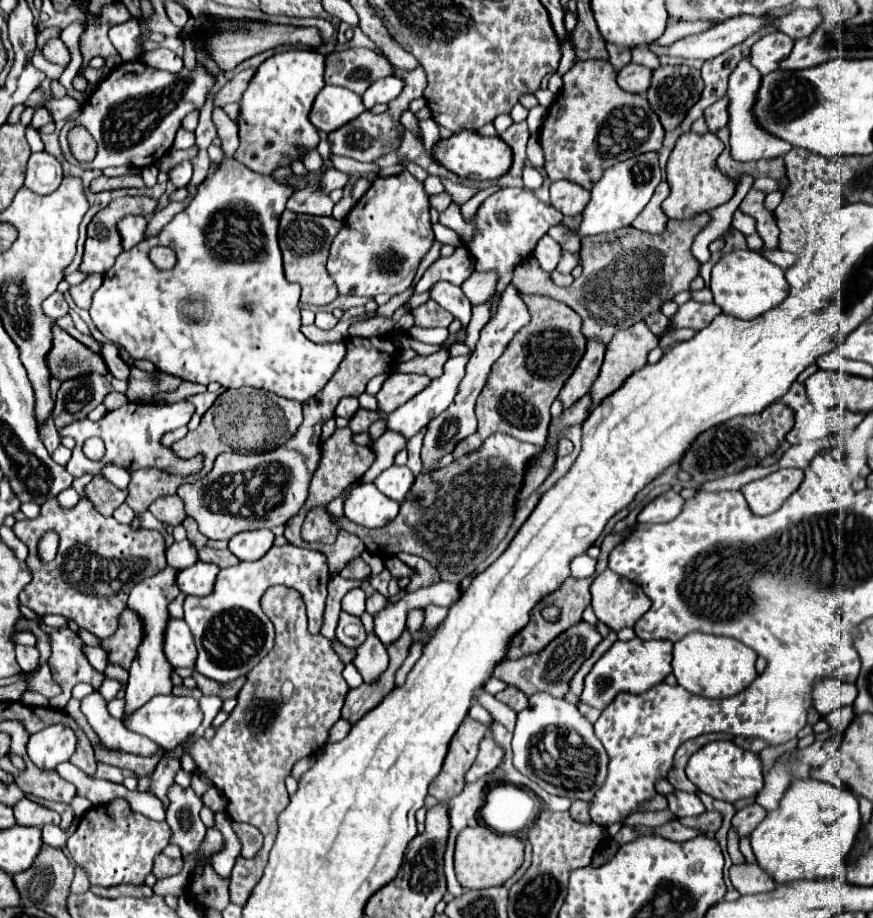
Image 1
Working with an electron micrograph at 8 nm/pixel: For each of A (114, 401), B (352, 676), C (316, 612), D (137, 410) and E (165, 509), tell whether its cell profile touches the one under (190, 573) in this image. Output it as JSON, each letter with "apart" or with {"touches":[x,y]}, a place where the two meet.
{"A":"apart","B":"apart","C":{"touches":[211,589]},"D":"apart","E":"apart"}

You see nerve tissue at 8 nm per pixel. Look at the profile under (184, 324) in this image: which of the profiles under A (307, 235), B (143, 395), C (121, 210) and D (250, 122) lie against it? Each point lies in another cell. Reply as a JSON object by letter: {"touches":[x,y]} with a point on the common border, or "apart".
{"A":{"touches":[282,262]},"B":{"touches":[169,374]},"C":{"touches":[114,261]},"D":{"touches":[250,168]}}

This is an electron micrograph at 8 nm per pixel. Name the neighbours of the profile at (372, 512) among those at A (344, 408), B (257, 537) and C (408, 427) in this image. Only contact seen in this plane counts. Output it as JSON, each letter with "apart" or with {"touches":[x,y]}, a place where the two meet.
{"A":"apart","B":"apart","C":"apart"}

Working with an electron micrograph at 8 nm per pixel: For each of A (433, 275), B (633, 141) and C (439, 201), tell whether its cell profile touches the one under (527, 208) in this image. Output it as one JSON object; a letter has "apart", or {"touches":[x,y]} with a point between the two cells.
{"A":{"touches":[470,255]},"B":"apart","C":{"touches":[447,207]}}

